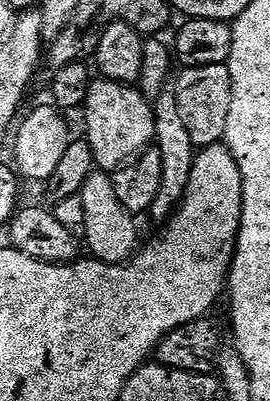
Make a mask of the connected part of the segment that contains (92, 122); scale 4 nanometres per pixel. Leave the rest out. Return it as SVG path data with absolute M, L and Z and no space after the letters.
M106 79L92 80L87 101L81 110L81 116L87 120L85 139L93 151L95 164L108 175L114 174L124 165L134 161L155 140L155 110L152 102L145 100L135 85L123 85L119 81Z

